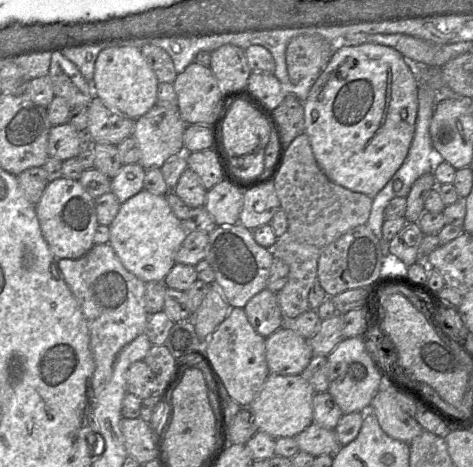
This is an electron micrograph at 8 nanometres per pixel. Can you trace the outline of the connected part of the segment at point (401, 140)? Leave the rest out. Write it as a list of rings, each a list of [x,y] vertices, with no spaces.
[[[377,43],[336,47],[304,104],[305,133],[324,174],[335,184],[374,198],[404,163],[418,115],[412,60]]]

